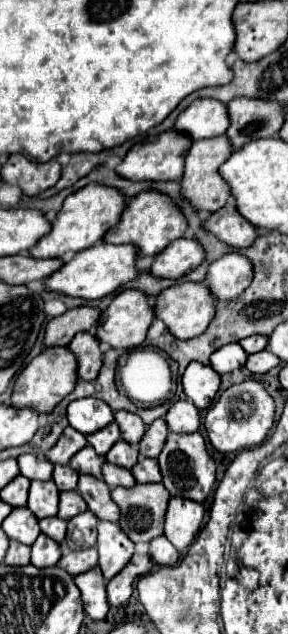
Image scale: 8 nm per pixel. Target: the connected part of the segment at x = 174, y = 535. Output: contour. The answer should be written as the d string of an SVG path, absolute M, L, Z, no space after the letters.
M181 496L169 500L169 510L165 518L165 536L177 550L185 550L197 536L203 522L203 506Z

